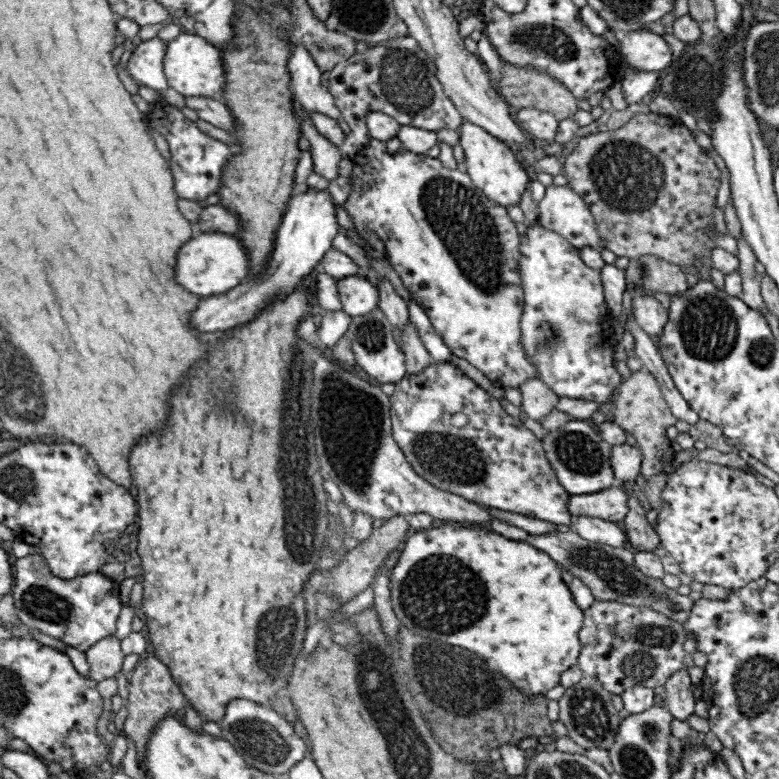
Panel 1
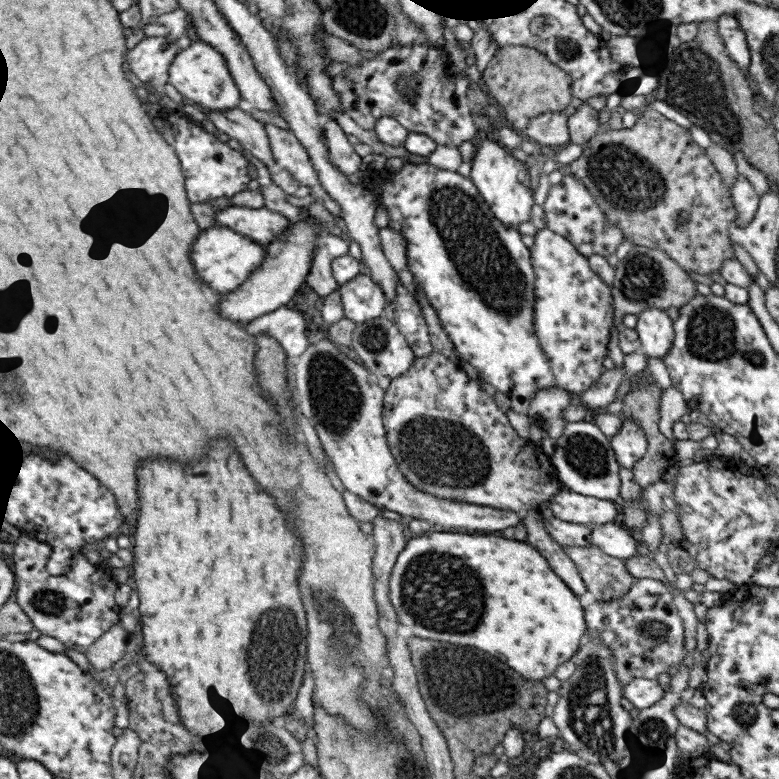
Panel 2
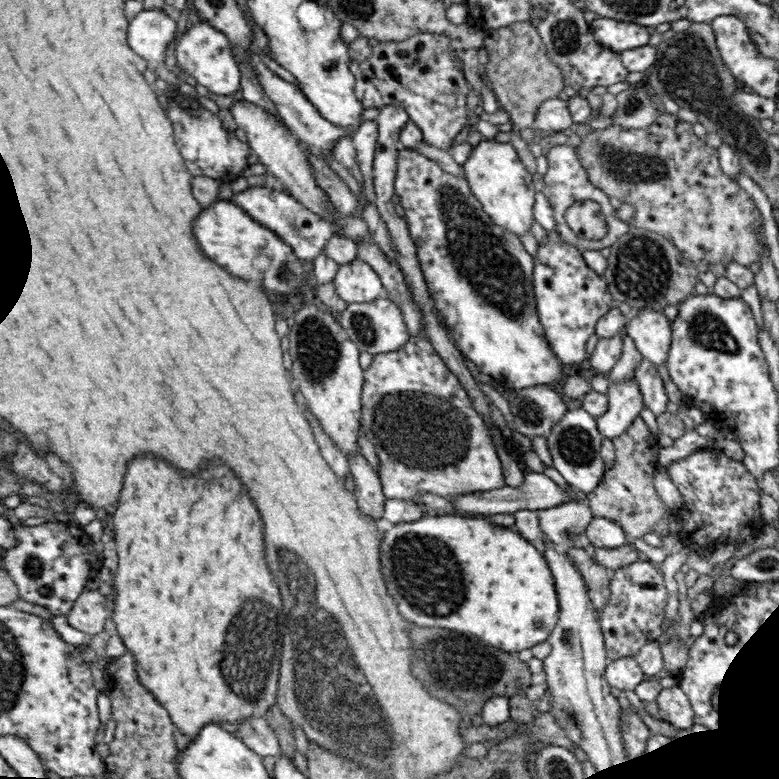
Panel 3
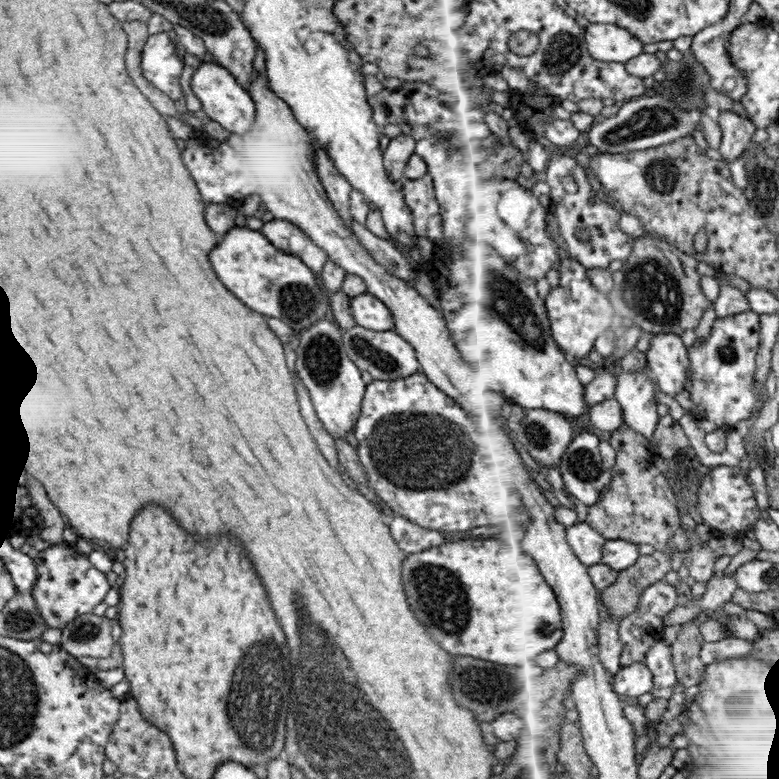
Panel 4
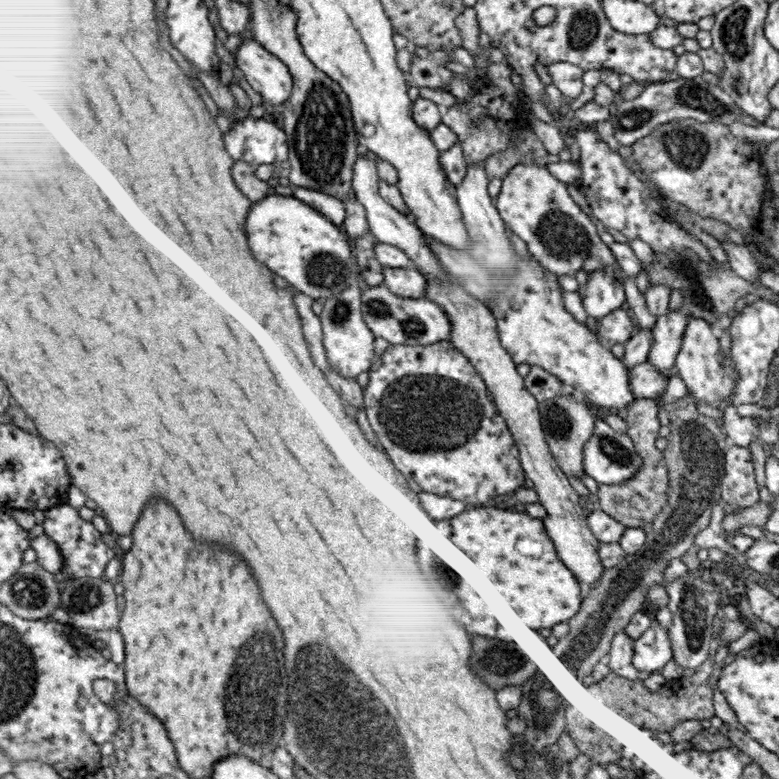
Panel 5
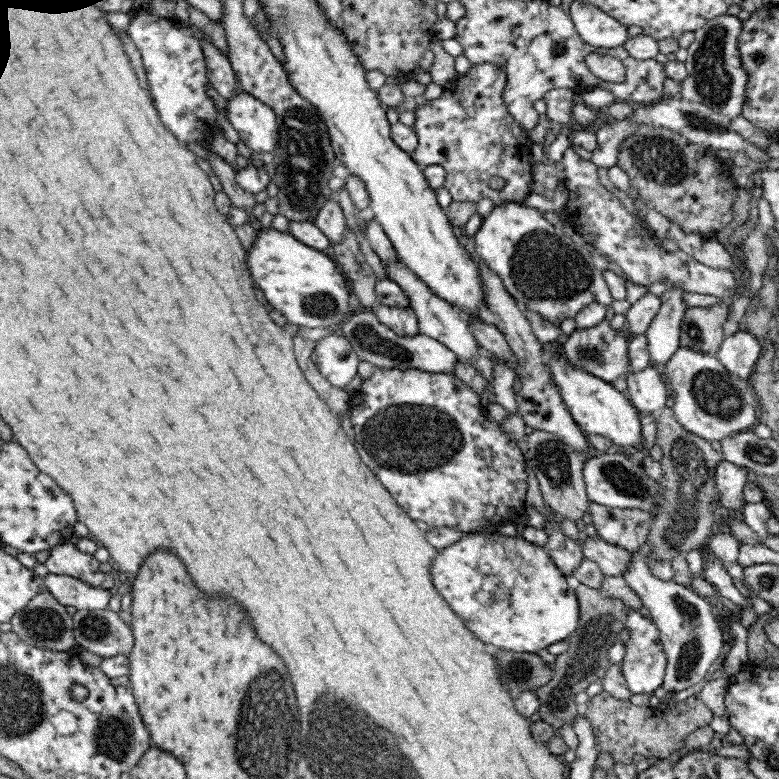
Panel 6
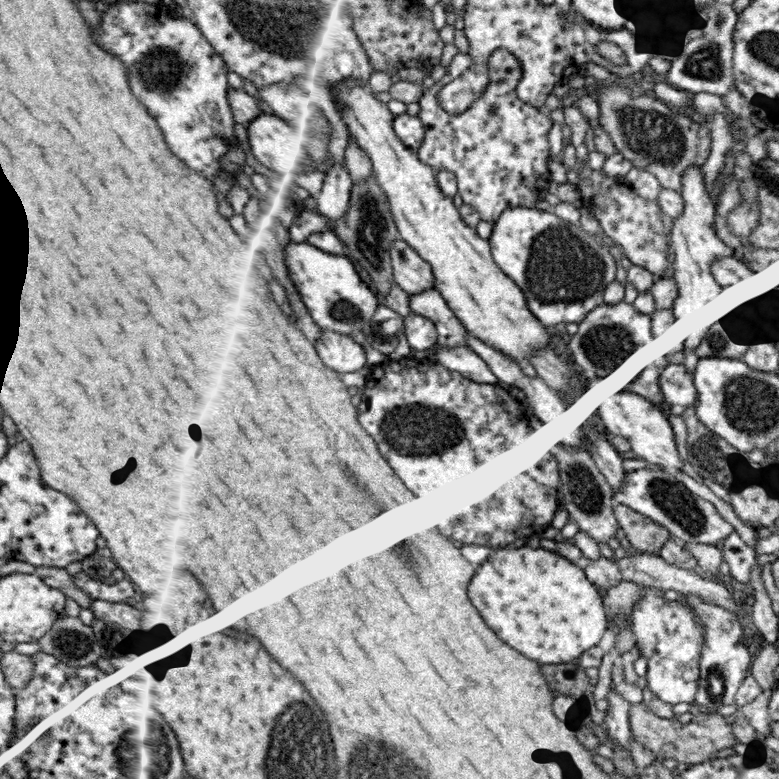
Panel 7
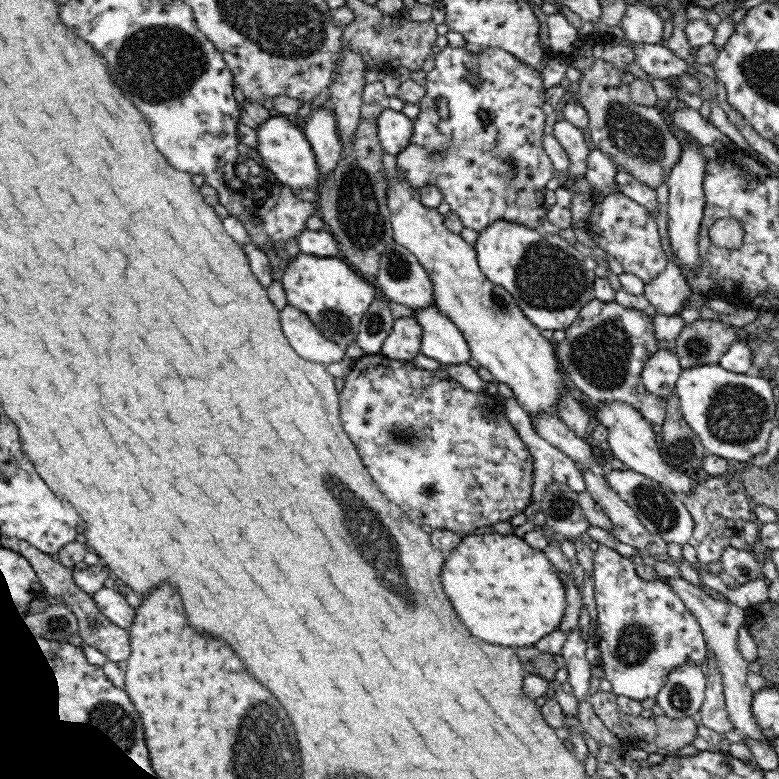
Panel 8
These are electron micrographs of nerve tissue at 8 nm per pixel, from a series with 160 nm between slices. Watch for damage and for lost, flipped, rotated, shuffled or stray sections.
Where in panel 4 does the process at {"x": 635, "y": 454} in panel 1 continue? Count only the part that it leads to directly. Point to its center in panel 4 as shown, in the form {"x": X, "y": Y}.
{"x": 635, "y": 391}

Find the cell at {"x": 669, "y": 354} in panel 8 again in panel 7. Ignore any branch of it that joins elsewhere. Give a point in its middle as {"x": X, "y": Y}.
{"x": 674, "y": 383}

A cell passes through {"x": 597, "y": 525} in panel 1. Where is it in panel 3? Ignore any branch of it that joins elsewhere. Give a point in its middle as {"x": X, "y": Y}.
{"x": 600, "y": 533}

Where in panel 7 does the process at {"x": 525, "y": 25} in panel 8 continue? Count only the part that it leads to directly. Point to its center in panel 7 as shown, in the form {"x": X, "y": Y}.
{"x": 501, "y": 13}

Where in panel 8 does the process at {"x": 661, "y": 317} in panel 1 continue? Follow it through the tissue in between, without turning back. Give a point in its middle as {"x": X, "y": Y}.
{"x": 732, "y": 413}

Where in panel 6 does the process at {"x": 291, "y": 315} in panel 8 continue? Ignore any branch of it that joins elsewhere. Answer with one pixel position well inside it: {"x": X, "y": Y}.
{"x": 335, "y": 358}

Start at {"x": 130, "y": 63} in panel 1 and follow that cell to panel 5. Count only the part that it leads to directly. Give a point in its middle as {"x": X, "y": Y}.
{"x": 186, "y": 18}

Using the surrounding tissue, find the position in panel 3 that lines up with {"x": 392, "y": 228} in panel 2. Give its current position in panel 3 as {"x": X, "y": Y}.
{"x": 383, "y": 208}

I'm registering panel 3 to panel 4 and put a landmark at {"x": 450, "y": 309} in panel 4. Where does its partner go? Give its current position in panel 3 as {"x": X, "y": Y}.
{"x": 444, "y": 285}

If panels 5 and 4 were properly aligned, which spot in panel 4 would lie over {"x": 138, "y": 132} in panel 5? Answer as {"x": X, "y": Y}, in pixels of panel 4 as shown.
{"x": 115, "y": 170}

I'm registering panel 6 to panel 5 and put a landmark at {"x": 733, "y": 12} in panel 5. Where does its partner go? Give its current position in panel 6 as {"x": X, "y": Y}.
{"x": 711, "y": 30}

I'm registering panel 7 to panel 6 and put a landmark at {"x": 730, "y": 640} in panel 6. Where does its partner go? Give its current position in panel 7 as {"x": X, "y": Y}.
{"x": 763, "y": 645}

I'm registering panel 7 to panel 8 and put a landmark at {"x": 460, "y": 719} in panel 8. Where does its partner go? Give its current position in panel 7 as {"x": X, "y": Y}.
{"x": 497, "y": 734}

